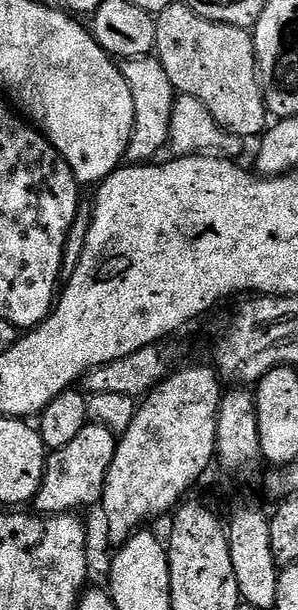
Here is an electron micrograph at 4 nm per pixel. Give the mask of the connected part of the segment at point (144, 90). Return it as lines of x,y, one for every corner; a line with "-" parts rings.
143,57
141,59
127,59
120,67
124,81
128,81
128,89
132,89
132,105
134,106
134,128
130,144
126,150
125,162
130,165
142,165
157,153
161,147
165,148
170,136
170,115
176,92
174,86
168,81
168,73
164,73
162,64
154,57

